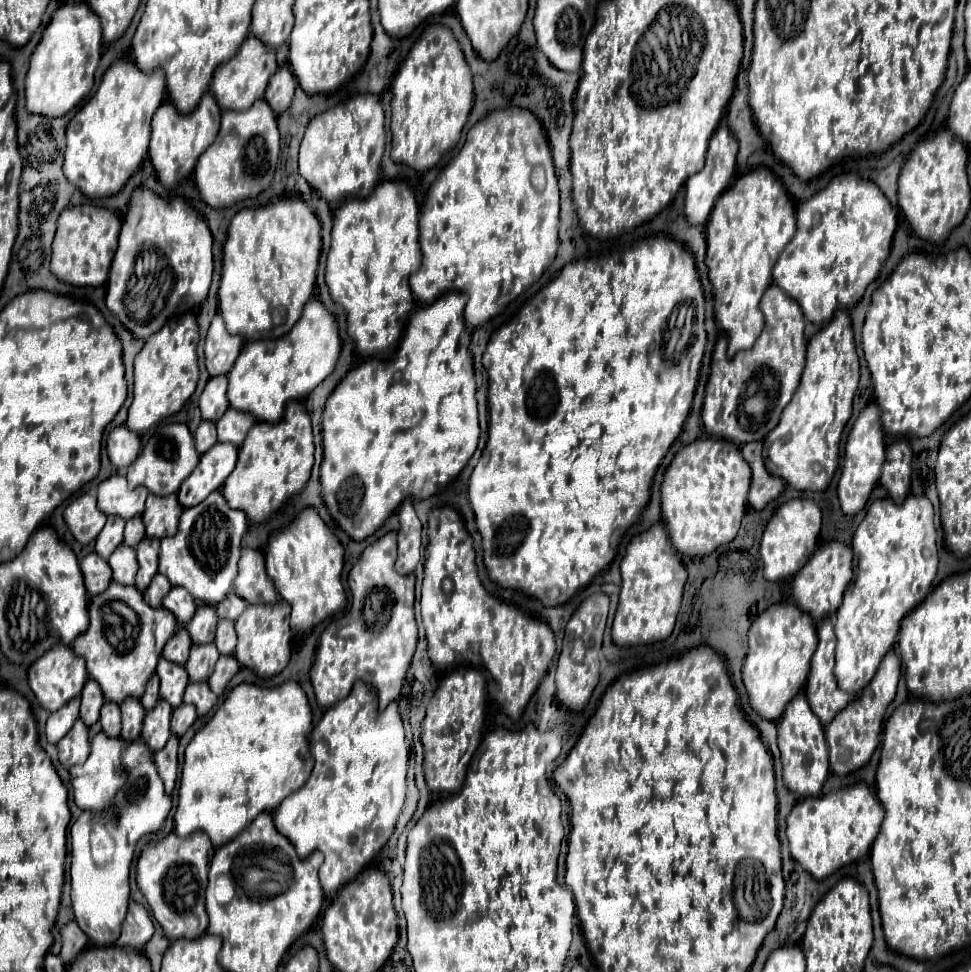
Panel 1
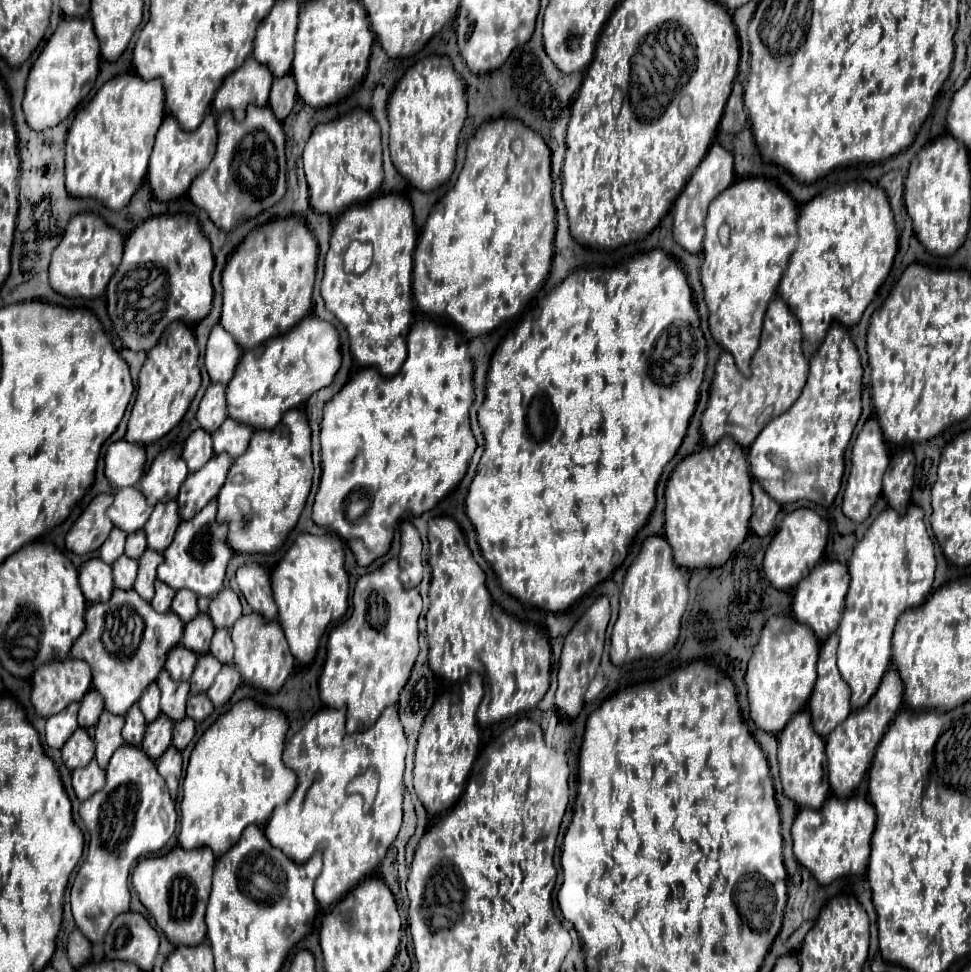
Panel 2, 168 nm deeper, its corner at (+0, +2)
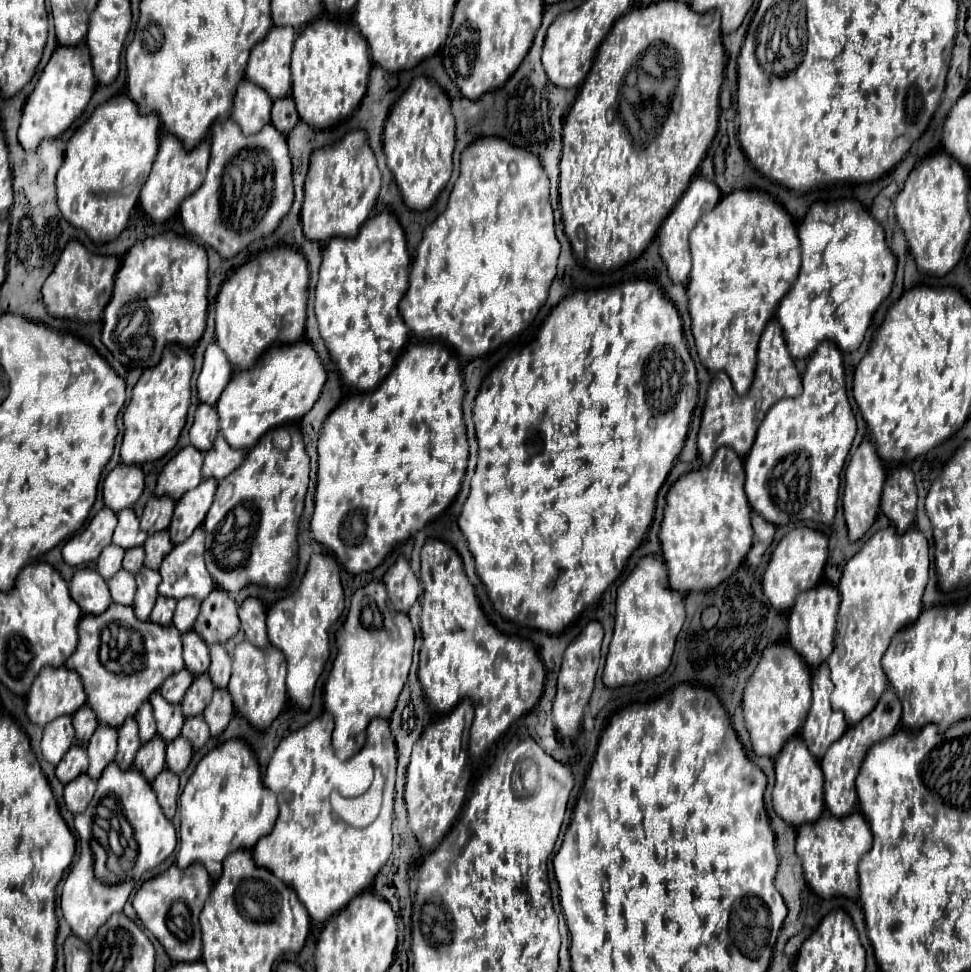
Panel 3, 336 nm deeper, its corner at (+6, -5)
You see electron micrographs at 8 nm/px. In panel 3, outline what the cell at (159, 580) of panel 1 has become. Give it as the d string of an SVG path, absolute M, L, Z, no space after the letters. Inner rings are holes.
M158 597L154 611L150 615L152 623L164 625L164 627L172 627L172 617L174 617L174 609L176 609L176 599L172 597Z

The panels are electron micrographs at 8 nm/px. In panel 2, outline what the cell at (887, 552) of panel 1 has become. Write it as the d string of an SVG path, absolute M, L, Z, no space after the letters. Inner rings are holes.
M912 504L906 514L898 514L892 508L886 508L878 514L878 518L872 522L864 538L854 546L854 552L848 560L850 570L850 590L846 596L846 608L838 626L840 646L838 646L838 670L844 678L844 682L850 686L852 692L852 708L864 706L868 698L876 692L876 686L880 684L880 678L884 676L884 670L890 666L890 654L892 654L892 632L898 616L914 606L920 606L926 596L932 592L934 572L936 572L936 558L934 558L934 544L928 536L926 524L924 524L924 510L916 504Z

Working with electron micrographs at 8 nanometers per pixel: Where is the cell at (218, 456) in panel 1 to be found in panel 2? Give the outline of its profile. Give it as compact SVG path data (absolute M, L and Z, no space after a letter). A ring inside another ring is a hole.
M222 452L222 454L214 454L210 462L206 462L204 468L200 468L200 472L188 474L176 498L182 520L196 516L212 498L216 498L220 486L224 484L230 464L232 458Z

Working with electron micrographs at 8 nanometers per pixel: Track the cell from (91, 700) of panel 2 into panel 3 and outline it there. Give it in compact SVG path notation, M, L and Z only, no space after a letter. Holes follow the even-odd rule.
M82 705L74 715L72 715L72 723L76 729L76 741L80 745L86 745L94 733L94 729L98 727L98 721L94 717L94 711L88 705Z

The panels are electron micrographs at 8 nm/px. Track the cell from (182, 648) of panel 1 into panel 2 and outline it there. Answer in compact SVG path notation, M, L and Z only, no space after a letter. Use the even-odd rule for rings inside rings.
M182 644L174 646L170 652L168 652L168 658L166 658L166 670L170 672L170 676L174 680L188 680L190 674L194 672L194 666L196 666L196 654L188 648L184 648Z

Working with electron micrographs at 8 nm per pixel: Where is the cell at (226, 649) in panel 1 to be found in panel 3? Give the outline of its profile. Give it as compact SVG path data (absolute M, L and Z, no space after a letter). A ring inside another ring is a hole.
M210 645L210 657L212 657L212 663L208 669L210 679L216 689L226 689L232 675L232 659L222 645Z

